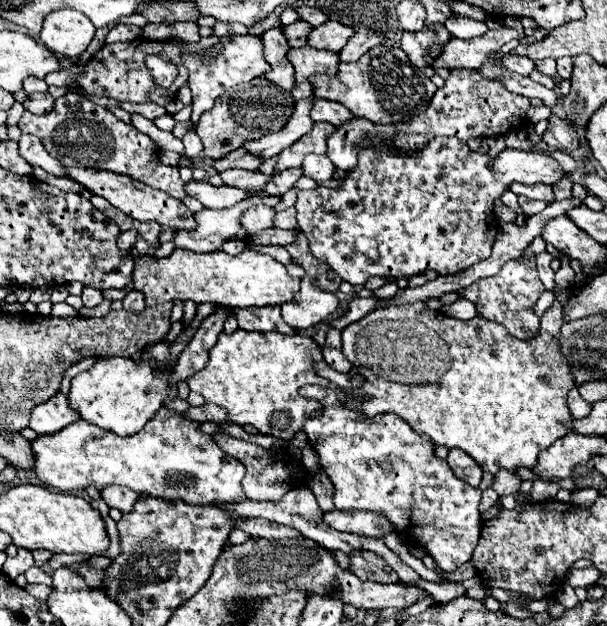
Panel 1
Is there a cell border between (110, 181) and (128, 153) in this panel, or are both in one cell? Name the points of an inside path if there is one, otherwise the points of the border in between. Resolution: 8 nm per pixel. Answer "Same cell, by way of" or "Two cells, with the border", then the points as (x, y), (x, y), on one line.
Two cells, with the border (64, 167), (109, 170), (110, 172), (116, 172), (116, 174), (123, 174), (134, 180), (139, 180), (152, 188), (163, 190), (166, 194), (182, 200)

